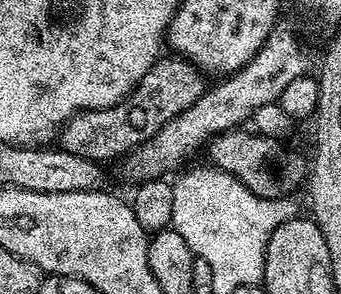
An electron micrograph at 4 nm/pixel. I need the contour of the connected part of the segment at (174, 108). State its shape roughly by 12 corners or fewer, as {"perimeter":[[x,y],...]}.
{"perimeter":[[163,54],[107,108],[77,112],[60,147],[99,162],[125,157],[208,87]]}

